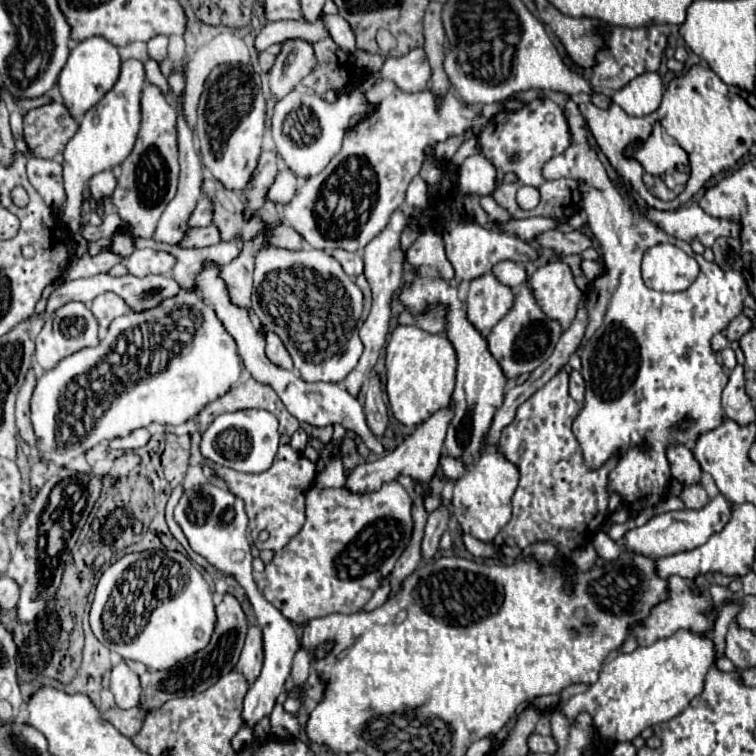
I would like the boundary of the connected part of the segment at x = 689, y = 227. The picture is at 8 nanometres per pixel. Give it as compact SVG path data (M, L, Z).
M684 206L672 212L662 210L648 210L646 214L658 228L662 228L666 234L680 238L684 242L692 242L698 238L704 246L712 246L716 238L728 236L738 238L740 228L734 220L724 218L710 218L700 206Z

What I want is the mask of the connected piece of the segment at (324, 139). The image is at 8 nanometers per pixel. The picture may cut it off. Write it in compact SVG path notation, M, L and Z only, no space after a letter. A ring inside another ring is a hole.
M292 90L274 106L272 138L276 144L276 152L282 156L290 170L293 166L292 171L295 171L294 174L298 178L312 178L314 174L320 174L328 166L332 156L338 154L342 138L350 128L350 118L362 114L366 106L368 100L357 90L340 94L340 98L334 104L328 104L316 94Z

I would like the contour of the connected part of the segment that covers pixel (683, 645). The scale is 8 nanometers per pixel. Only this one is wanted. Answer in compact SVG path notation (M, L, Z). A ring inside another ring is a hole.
M678 630L674 636L654 642L652 646L638 646L630 654L616 654L610 662L606 662L600 670L600 678L596 684L588 686L586 692L576 694L568 700L568 704L562 706L562 712L568 718L574 718L580 712L588 712L594 718L594 726L598 730L600 738L614 742L632 742L644 728L654 726L658 722L666 722L670 718L676 718L690 702L704 690L704 680L716 662L716 646L712 636L696 634L690 630Z

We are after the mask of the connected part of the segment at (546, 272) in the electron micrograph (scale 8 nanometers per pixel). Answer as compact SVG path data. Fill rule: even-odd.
M552 260L530 276L530 286L540 308L550 318L558 320L562 328L568 328L576 316L576 308L582 296L570 266L562 260Z

